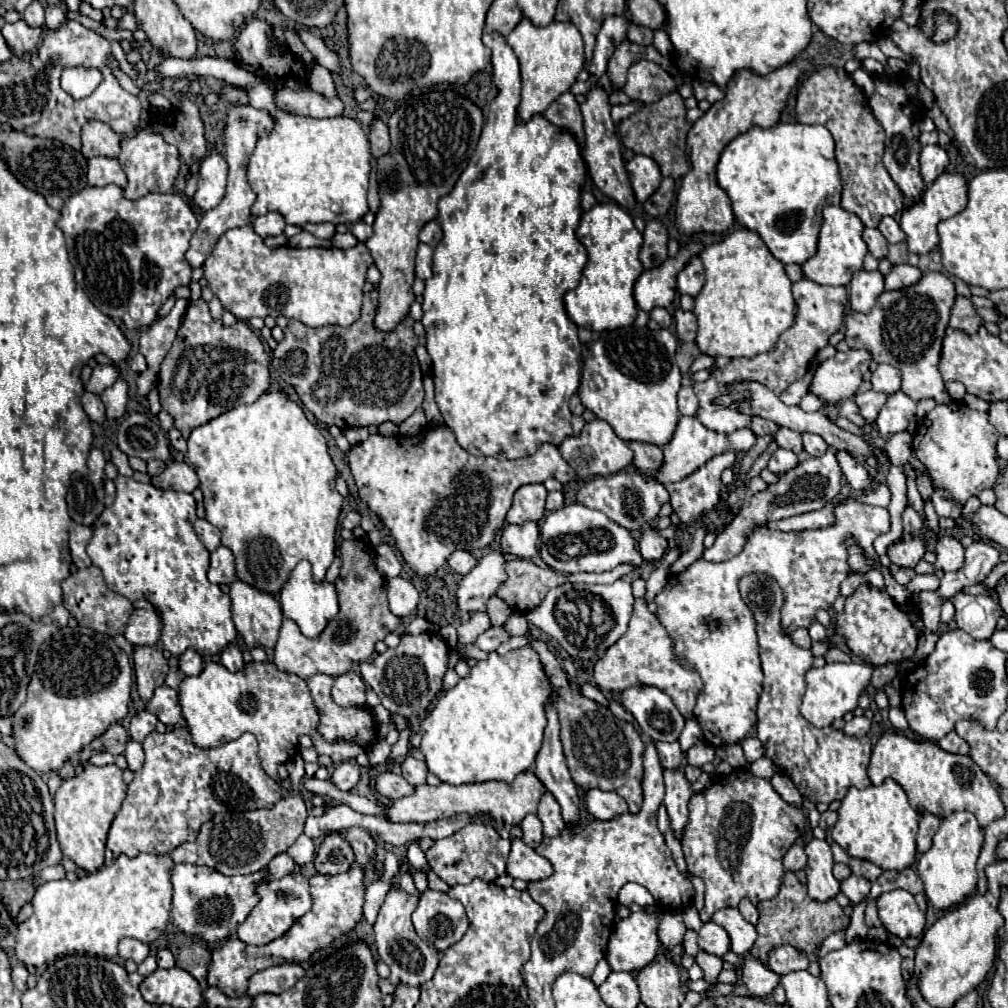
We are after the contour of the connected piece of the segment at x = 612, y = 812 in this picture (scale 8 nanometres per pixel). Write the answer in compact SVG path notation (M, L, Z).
M588 790L586 792L586 810L598 820L612 820L620 814L628 812L628 804L616 792L606 790Z

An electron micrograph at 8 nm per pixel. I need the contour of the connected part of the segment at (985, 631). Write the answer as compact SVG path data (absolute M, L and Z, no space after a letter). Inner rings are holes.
M956 594L956 624L976 640L988 640L1000 618L1000 604L990 596Z

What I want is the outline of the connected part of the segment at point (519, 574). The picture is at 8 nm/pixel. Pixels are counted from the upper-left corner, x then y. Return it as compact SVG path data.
M522 558L508 560L506 572L508 580L498 590L498 596L504 598L516 612L528 612L536 608L550 588L566 583L566 575L550 568L540 568L532 560Z

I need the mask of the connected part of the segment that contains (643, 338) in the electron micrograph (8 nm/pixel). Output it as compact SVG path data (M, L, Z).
M628 326L596 334L578 390L582 404L598 418L610 422L626 442L666 446L680 418L676 394L682 376L674 362L676 346L678 340L666 328L652 332L648 328Z

